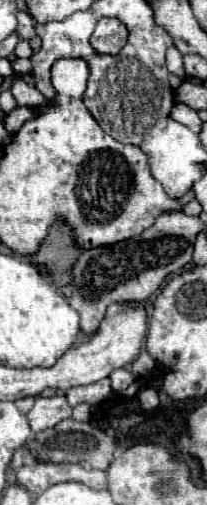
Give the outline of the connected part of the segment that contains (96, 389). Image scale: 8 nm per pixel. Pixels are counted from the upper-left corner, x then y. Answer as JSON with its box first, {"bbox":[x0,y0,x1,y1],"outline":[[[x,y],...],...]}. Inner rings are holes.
{"bbox":[66,379,112,407],"outline":[[[102,379],[98,383],[92,385],[82,385],[82,387],[72,387],[66,391],[66,399],[72,407],[80,405],[80,403],[88,403],[88,405],[100,405],[102,401],[106,401],[110,397],[112,389],[110,389],[110,381]]]}

